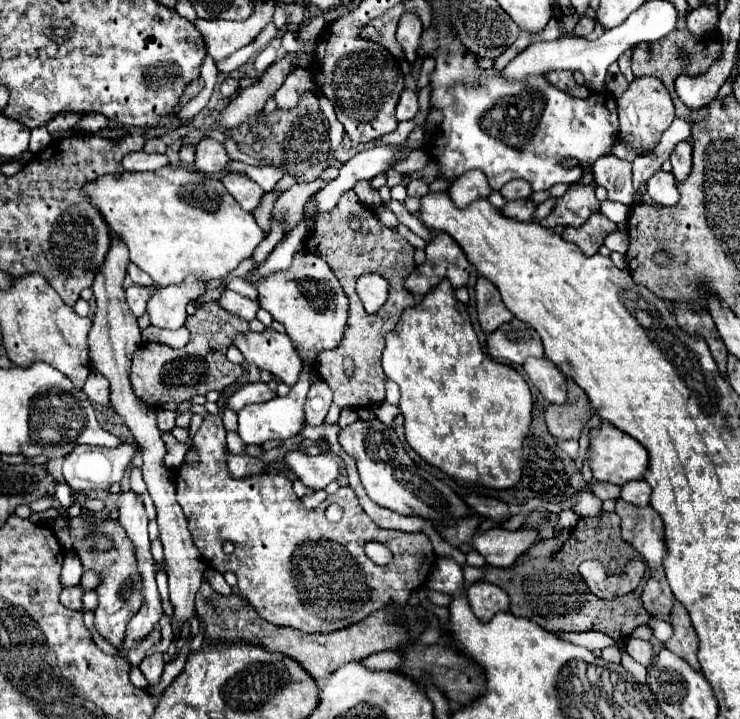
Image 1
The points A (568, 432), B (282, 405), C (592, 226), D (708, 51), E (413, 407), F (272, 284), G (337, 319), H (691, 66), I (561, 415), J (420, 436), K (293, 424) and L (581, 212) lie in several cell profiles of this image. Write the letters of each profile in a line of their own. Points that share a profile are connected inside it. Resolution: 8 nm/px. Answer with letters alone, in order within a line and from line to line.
A I
B K
C
D H
E J
F G
L

